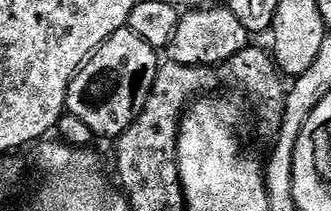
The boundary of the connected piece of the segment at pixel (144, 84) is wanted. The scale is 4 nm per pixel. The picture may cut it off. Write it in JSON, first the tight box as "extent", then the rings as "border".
{"extent":[66,28,160,139],"border":[[[126,28],[118,30],[95,49],[95,53],[73,76],[67,93],[66,113],[81,120],[95,136],[118,139],[141,112],[160,65],[160,55],[152,46],[145,44],[141,36]]]}

